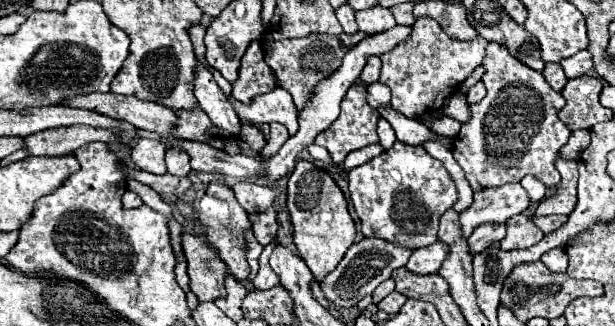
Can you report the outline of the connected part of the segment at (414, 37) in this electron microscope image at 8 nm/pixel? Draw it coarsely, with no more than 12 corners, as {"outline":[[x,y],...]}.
{"outline":[[421,16],[381,56],[379,82],[407,118],[443,108],[483,60]]}

